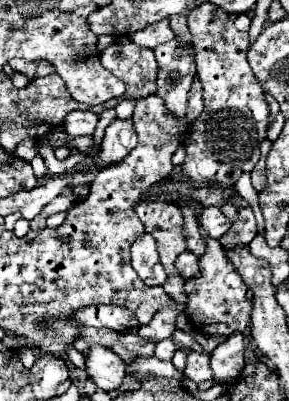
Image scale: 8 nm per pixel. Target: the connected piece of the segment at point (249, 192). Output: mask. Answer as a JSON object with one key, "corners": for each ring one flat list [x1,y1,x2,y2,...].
{"corners":[[242,173,240,179,236,181,234,189,236,189,236,193,238,193,240,197,244,197,244,199,248,201,248,205,252,207,252,211,254,211,254,215,256,215,256,223,258,223,258,233,264,235,264,217,262,217,262,211,260,211,258,193,256,193,256,189,252,187,252,181,250,181,250,173]]}

